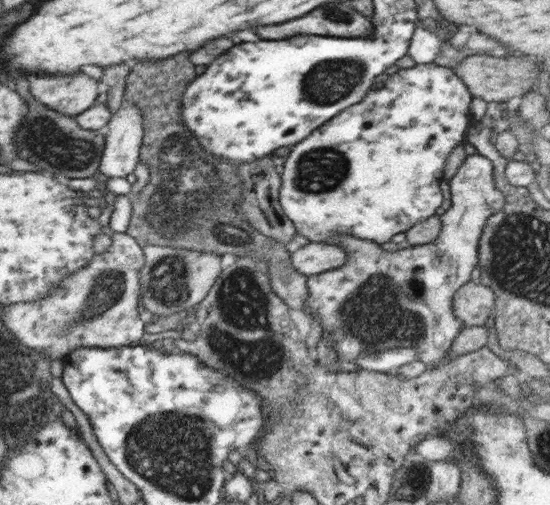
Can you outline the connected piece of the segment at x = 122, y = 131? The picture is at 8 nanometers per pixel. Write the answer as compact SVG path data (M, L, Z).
M123 102L119 106L119 111L111 114L111 121L106 125L109 131L104 136L105 149L101 155L99 171L109 178L126 178L132 174L140 161L140 149L144 136L144 117L139 111L139 106L133 102Z

